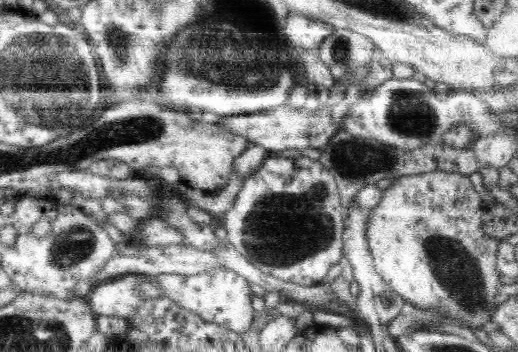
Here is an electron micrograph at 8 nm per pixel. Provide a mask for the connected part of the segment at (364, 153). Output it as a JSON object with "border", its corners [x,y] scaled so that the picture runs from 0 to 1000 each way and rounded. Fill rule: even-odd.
{"border":[[[913,369],[915,398],[894,418],[876,420],[849,403],[811,420],[780,423],[726,395],[710,398],[710,389],[680,386],[672,375],[649,375],[649,386],[622,423],[625,438],[616,457],[645,497],[653,537],[656,537],[666,614],[674,574],[699,534],[718,528],[718,523],[726,526],[745,506],[807,497],[847,480],[853,489],[894,494],[921,511],[927,466],[915,435],[913,403],[925,389],[923,375]]]}

